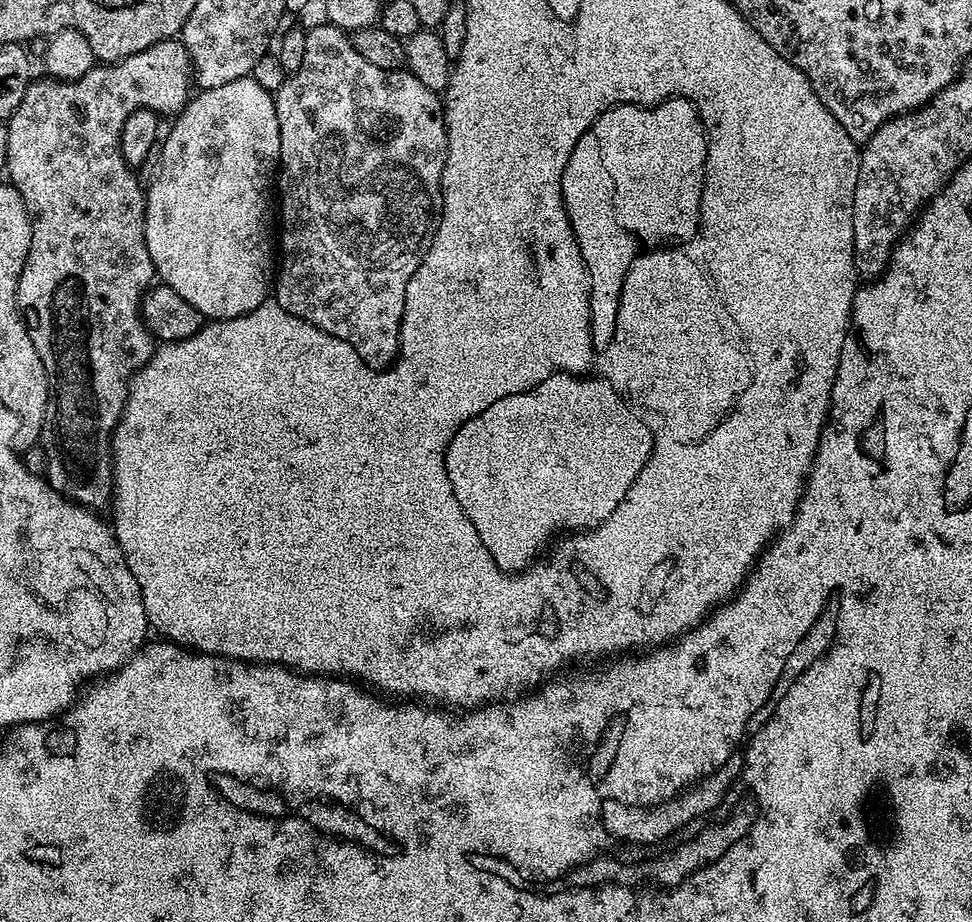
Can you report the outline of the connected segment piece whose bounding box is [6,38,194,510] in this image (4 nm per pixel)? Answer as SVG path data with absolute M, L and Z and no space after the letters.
M173 38L163 40L138 54L130 54L124 60L115 64L97 63L82 78L77 80L54 80L51 78L33 79L32 85L26 90L18 110L6 122L8 129L8 160L6 176L14 187L22 194L28 217L32 220L32 237L30 250L24 263L24 269L18 282L16 300L20 304L20 311L28 325L28 333L38 350L38 358L42 358L42 366L48 372L50 384L50 411L46 417L47 431L52 431L56 444L48 448L48 472L46 479L48 485L60 492L63 496L82 504L85 508L101 510L109 507L114 496L112 487L112 446L111 438L116 431L120 415L124 413L124 403L128 401L129 381L144 367L144 364L154 351L154 337L144 325L142 315L142 301L145 292L153 287L157 279L156 267L150 258L150 250L146 250L146 230L144 229L144 198L145 189L140 188L137 173L129 168L122 158L120 149L120 135L122 126L130 114L139 108L149 108L150 111L164 118L172 118L179 114L188 105L190 93L194 88L194 73L192 59L186 50L183 39Z

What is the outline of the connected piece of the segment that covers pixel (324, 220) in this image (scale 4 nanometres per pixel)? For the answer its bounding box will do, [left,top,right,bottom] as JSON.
[274,22,448,370]

